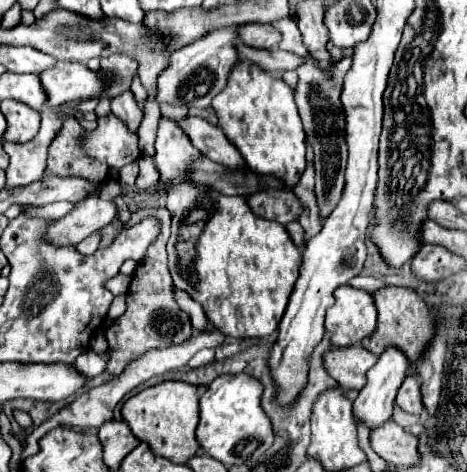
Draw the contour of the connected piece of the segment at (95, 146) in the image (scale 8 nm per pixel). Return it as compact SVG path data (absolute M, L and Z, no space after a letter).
M109 114L97 118L97 122L99 126L83 140L87 156L101 160L115 170L121 170L141 156L137 136L131 134L119 118Z

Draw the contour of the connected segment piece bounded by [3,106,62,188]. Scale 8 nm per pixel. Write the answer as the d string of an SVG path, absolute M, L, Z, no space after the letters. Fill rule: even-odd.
M45 106L41 112L41 128L33 142L25 144L3 144L5 152L9 154L9 168L7 168L7 188L25 186L39 180L45 172L45 156L49 144L55 140L59 128L62 126L61 118L57 117L57 108Z

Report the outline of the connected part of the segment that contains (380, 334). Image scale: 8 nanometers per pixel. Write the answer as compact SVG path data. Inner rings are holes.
M397 286L383 288L383 290L375 292L373 298L375 298L375 304L377 304L379 320L377 320L375 332L363 340L363 346L377 356L383 353L383 348L390 346L398 348L409 360L406 376L417 374L416 361L429 348L429 342L433 340L435 330L437 330L435 320L431 318L423 298L419 294L415 294L413 290L397 288Z

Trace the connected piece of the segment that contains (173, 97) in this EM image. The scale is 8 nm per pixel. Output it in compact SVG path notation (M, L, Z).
M229 26L213 30L205 38L195 40L173 52L169 68L165 68L157 80L157 102L169 102L187 108L209 108L213 96L217 96L221 88L225 88L225 80L229 78L231 66L237 62L235 40L237 26Z

